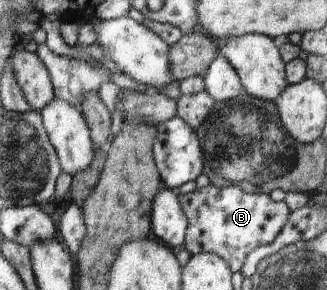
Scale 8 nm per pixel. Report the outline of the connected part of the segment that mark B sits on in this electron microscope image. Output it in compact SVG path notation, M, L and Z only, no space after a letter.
M210 183L206 187L196 189L187 194L178 193L178 196L179 203L185 211L189 223L185 248L191 255L202 254L203 252L219 255L228 264L231 264L232 271L241 271L245 257L253 249L272 243L282 227L287 225L290 213L290 207L288 207L286 202L274 203L267 193L244 193L238 184L219 188Z

